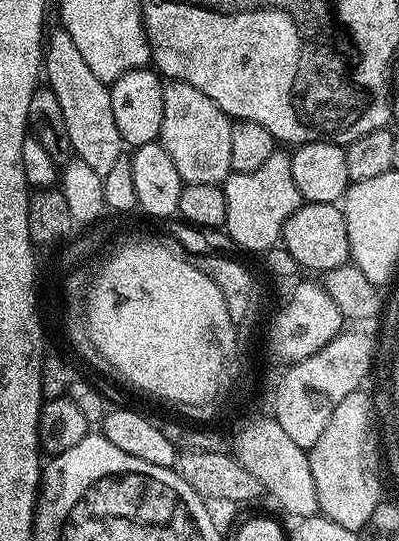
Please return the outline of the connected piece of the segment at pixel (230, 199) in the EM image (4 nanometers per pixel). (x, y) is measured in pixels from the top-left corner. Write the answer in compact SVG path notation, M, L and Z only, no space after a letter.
M274 152L253 172L230 173L223 183L223 191L226 200L223 230L235 245L245 250L264 252L278 245L287 220L303 204L299 188L295 188L295 176L291 176L288 153Z

